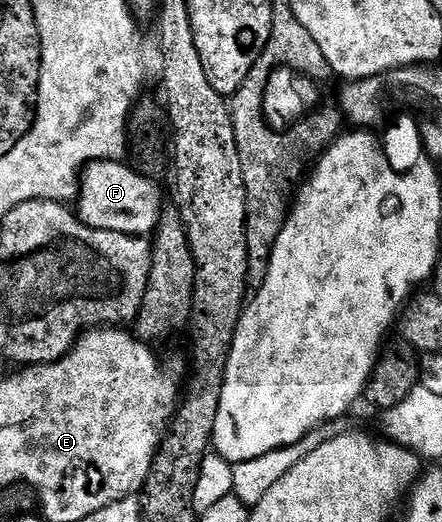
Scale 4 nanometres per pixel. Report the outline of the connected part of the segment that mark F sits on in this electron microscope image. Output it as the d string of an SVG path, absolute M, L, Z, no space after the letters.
M123 160L88 162L81 171L77 195L77 213L80 222L89 228L101 228L122 234L154 235L165 203L163 194L154 186L152 179L140 174L138 169L126 166Z

